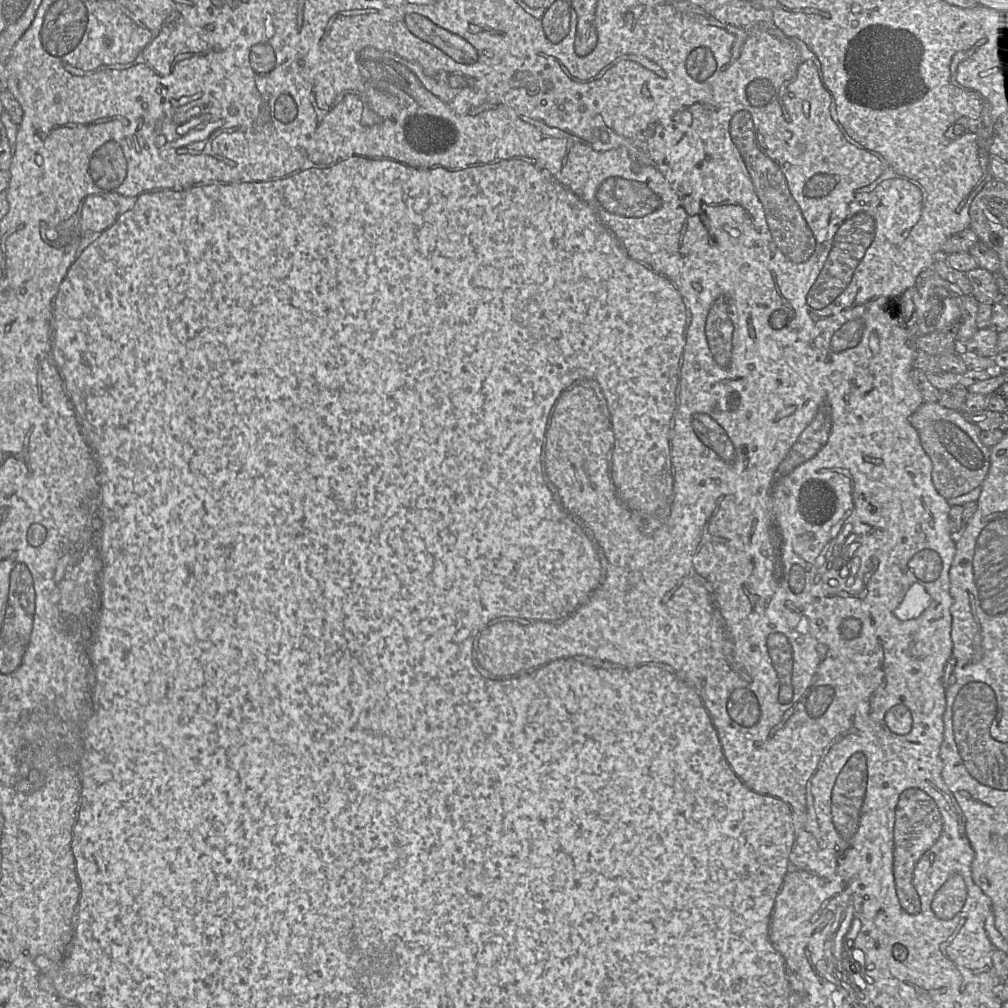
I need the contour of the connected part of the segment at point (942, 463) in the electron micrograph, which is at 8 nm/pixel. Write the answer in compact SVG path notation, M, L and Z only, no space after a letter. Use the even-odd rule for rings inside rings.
M924 402L911 414L909 421L919 433L921 445L932 461L932 482L942 497L953 499L981 487L990 467L990 448L981 442L981 430L970 423L962 411L946 408L938 402Z

